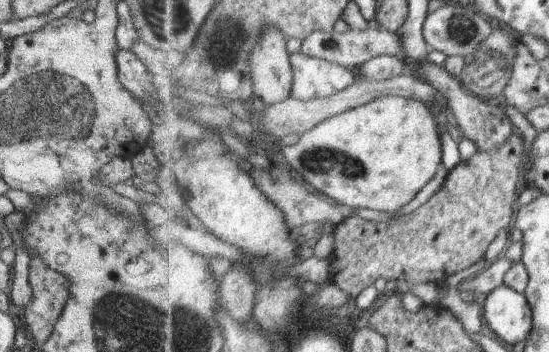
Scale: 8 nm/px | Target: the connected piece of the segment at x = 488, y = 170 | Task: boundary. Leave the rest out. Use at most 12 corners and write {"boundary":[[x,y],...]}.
{"boundary":[[524,143],[479,150],[409,215],[334,226],[329,279],[436,283],[509,231]]}

